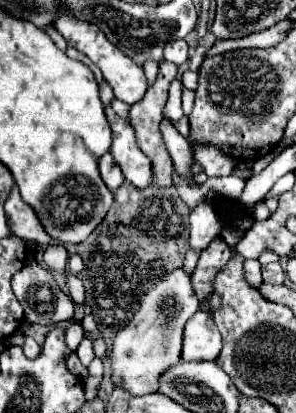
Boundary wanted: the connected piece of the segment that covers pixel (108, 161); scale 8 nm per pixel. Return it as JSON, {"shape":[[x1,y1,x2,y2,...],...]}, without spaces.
{"shape":[[106,153,100,159,100,175,102,175,106,187,110,187,110,191,116,191,124,183,122,169,116,165,116,161,114,161,114,157,110,153]]}

